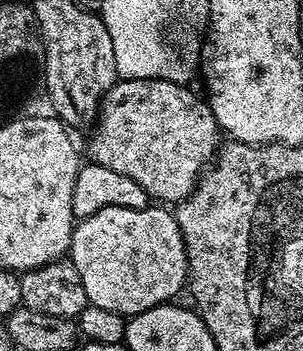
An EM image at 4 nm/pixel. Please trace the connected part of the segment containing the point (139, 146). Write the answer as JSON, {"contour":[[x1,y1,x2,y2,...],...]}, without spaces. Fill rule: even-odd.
{"contour":[[124,78,116,81,103,98,90,131,90,161,113,168,113,172,121,172,121,176,129,176,129,180,141,184,148,199,156,203,178,204,186,200,204,171,214,163,221,145,221,131,211,105,200,95,198,98,191,88,182,82,170,82,164,78]]}

